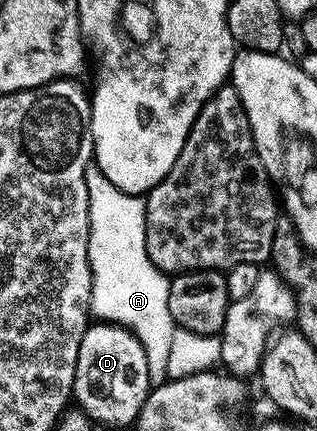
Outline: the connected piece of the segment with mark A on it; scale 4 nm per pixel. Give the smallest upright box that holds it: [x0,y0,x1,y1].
[87,163,176,386]

